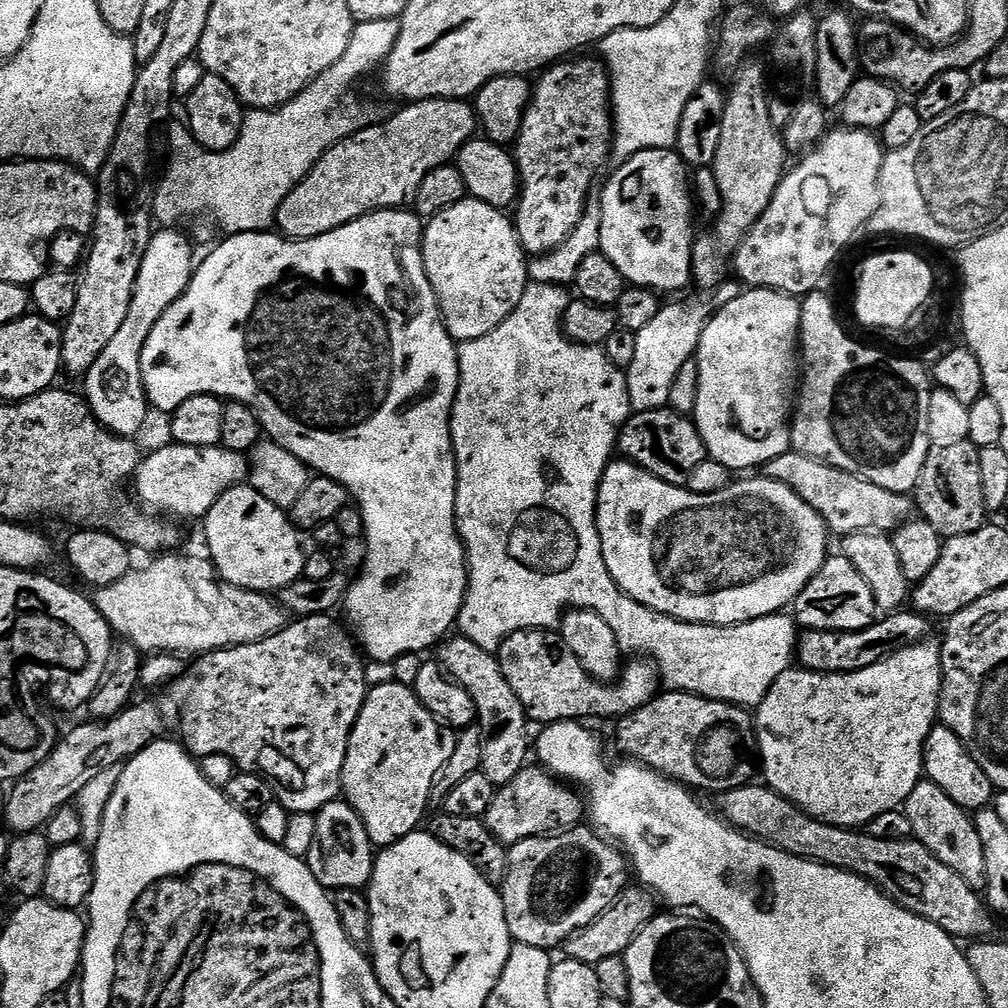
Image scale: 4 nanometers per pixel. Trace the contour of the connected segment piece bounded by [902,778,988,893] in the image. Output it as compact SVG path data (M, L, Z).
M927 778L921 779L920 784L910 790L910 798L906 798L902 810L906 818L910 818L912 836L924 844L926 850L938 858L938 862L950 866L950 870L954 870L962 882L970 885L975 892L983 893L988 884L986 858L982 855L982 841L978 839L976 821L967 810L958 806L958 802L954 802L954 798L950 798L942 786L934 786L934 782Z

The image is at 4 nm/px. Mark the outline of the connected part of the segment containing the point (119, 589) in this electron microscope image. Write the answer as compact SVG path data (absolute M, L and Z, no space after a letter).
M164 554L153 564L148 564L145 568L140 566L133 567L132 571L127 572L118 582L114 582L105 588L97 588L94 592L94 603L96 609L102 614L102 618L108 620L108 625L112 627L113 633L117 637L123 638L127 643L133 644L141 654L185 654L184 652L196 652L192 654L203 654L205 652L217 652L219 648L233 648L239 644L249 644L258 642L270 634L278 634L286 623L286 613L279 603L271 595L262 592L251 592L245 588L236 588L232 584L226 584L216 575L216 568L212 565L211 559L200 556L172 556L176 554Z

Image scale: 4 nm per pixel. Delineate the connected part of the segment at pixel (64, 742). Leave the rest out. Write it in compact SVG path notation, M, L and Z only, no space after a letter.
M137 699L131 706L123 708L114 718L109 720L100 718L95 722L88 722L92 724L80 724L77 728L70 729L65 736L63 733L57 739L51 756L47 756L37 768L30 770L11 785L6 802L6 814L2 820L3 823L8 823L12 834L43 829L50 817L60 808L69 807L82 790L82 786L87 786L102 770L110 770L110 766L123 765L129 758L137 756L142 750L146 750L146 746L156 743L167 733L164 731L168 728L168 720L164 717L163 710L152 700L139 700Z

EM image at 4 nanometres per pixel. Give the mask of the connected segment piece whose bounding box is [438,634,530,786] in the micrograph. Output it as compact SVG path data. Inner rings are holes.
M453 635L439 645L439 652L438 660L445 672L466 689L470 698L474 698L476 724L484 739L479 772L486 774L492 784L509 784L530 760L530 721L522 702L518 702L518 694L510 690L510 682L506 682L502 674L499 659L493 653L482 650L482 646L474 646L470 638Z

